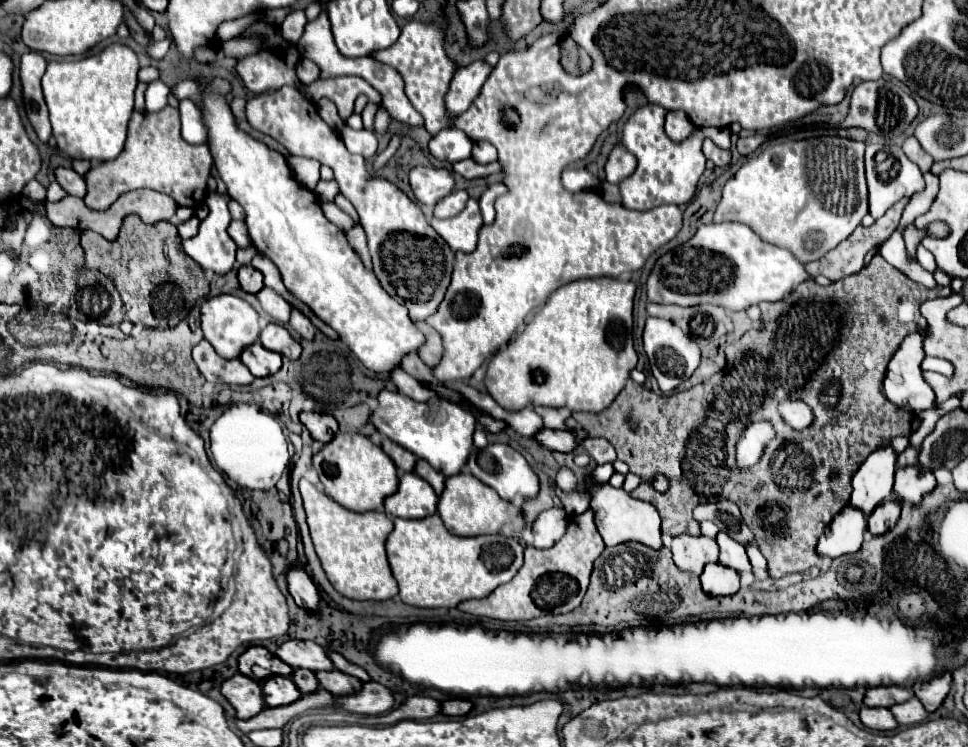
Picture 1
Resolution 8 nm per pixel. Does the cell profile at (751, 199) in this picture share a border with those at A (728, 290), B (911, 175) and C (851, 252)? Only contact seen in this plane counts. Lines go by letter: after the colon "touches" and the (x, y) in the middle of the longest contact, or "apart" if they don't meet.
A: touches (762, 238)
B: touches (867, 194)
C: touches (833, 247)

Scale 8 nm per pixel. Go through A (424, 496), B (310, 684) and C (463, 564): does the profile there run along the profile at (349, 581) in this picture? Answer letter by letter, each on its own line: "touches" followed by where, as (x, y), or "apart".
A: touches (387, 514)
B: apart
C: touches (388, 560)

